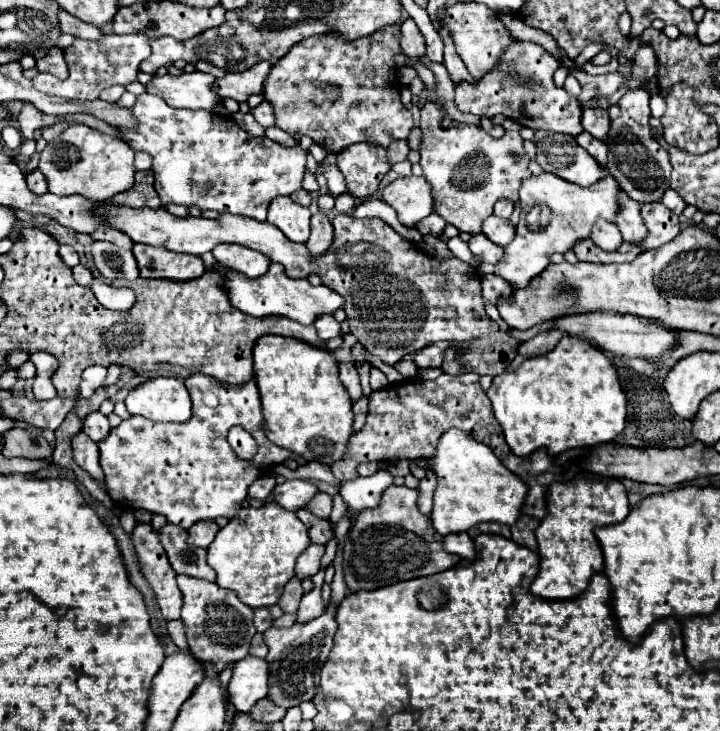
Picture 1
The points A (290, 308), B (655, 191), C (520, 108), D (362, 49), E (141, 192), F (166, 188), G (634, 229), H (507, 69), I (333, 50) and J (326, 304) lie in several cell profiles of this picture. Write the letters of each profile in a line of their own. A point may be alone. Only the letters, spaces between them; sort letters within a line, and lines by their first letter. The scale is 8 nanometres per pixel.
A J
B
C H
D I
E
F
G

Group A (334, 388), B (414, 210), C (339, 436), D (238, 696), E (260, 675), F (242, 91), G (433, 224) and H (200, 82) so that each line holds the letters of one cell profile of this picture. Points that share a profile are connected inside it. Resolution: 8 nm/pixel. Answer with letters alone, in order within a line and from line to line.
A C
B
D E
F
G
H

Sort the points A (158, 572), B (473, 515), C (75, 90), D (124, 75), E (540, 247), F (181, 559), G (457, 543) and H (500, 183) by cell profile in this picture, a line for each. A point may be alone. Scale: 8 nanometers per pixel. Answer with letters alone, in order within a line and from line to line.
A
B
C D
E
F
G
H

